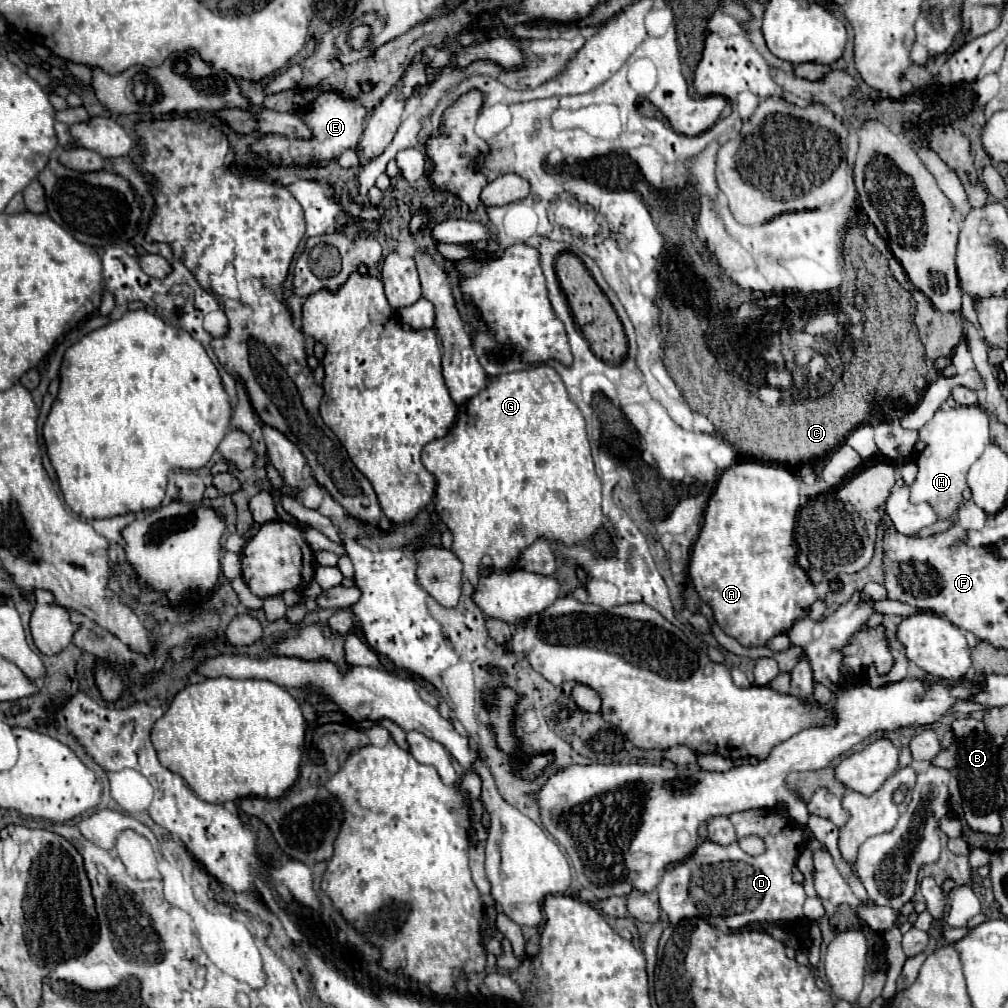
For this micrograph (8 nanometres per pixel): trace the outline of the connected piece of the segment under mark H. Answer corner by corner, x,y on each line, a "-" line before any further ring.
942,407
920,429
920,439
926,443
926,447
916,461
918,475
910,485
910,501
928,501
934,507
938,521
948,519
964,503
962,493
968,487
968,469
990,443
988,415
980,407

